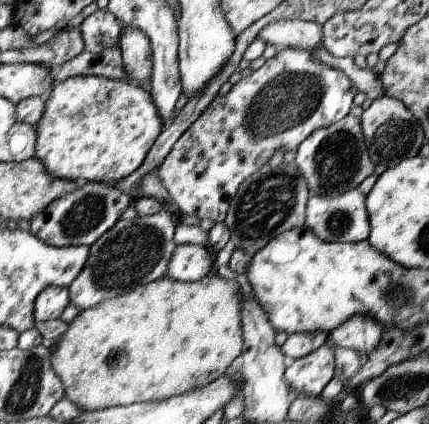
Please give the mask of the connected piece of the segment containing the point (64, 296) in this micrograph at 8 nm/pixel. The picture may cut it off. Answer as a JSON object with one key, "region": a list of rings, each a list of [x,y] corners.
{"region":[[[48,286],[34,300],[34,318],[36,321],[60,319],[62,312],[70,303],[68,288]]]}

